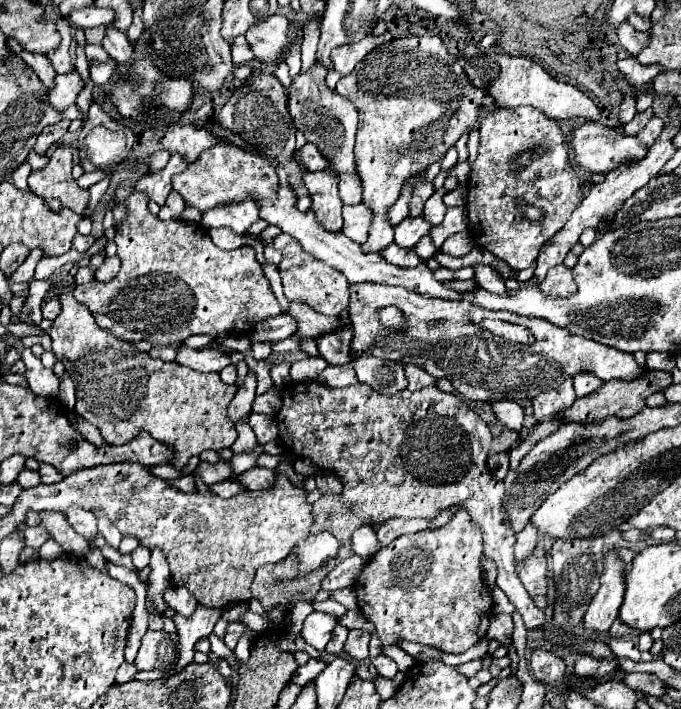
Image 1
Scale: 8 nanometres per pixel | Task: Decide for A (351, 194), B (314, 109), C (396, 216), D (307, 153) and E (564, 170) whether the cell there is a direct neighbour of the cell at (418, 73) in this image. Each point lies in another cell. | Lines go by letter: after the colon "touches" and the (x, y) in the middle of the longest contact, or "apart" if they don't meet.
A: touches (361, 183)
B: touches (357, 125)
C: touches (390, 206)
D: apart
E: touches (479, 119)

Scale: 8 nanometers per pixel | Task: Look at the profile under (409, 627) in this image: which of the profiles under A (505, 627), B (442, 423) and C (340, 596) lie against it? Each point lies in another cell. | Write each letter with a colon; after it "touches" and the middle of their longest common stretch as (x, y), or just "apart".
A: touches (488, 624)
B: touches (476, 526)
C: touches (356, 596)

